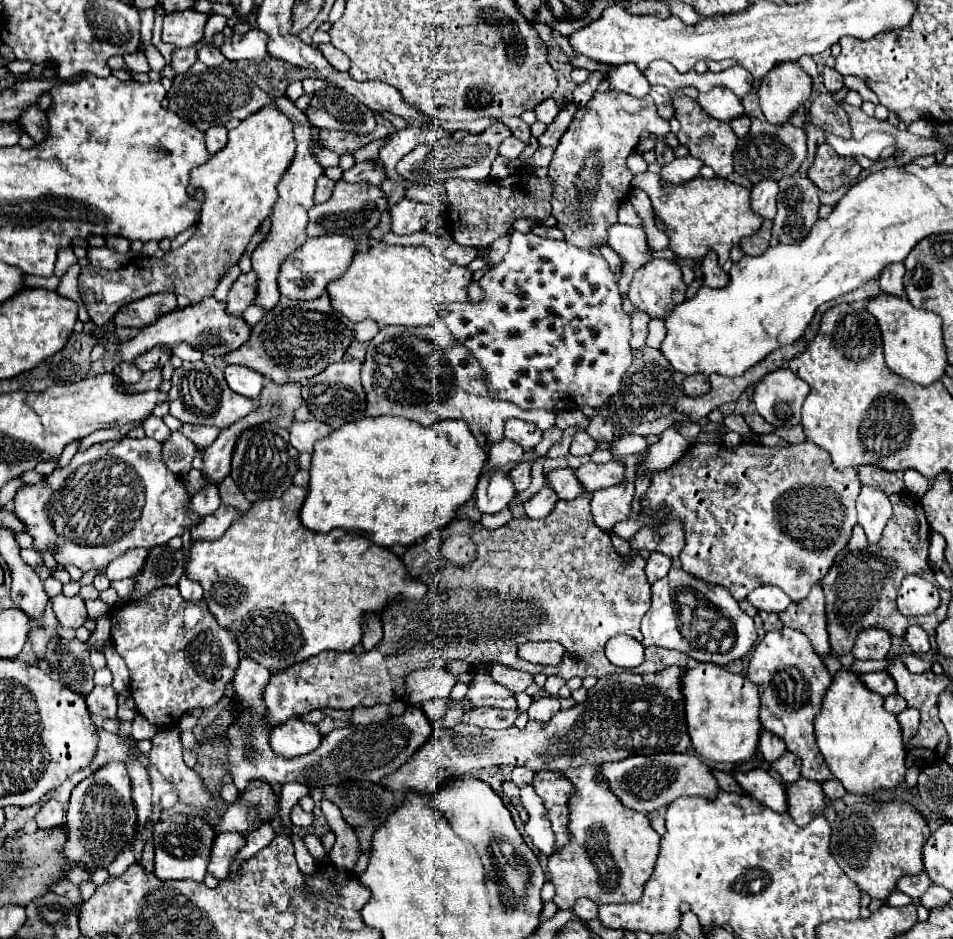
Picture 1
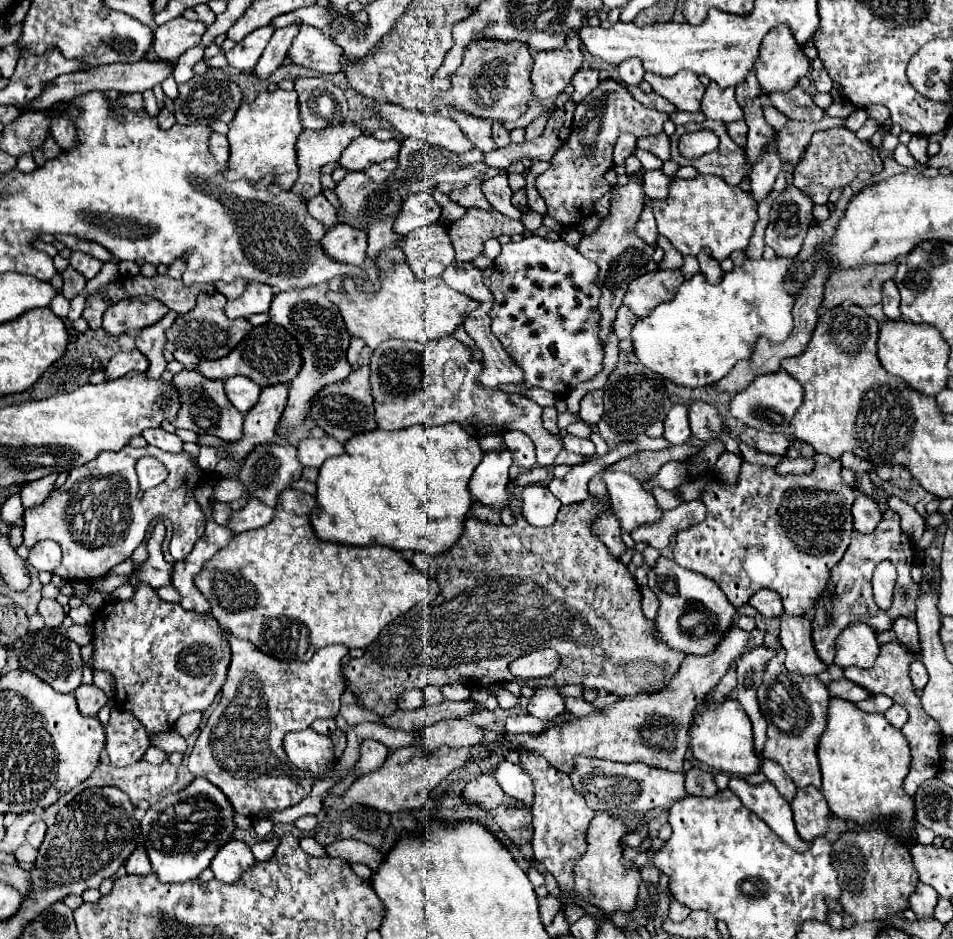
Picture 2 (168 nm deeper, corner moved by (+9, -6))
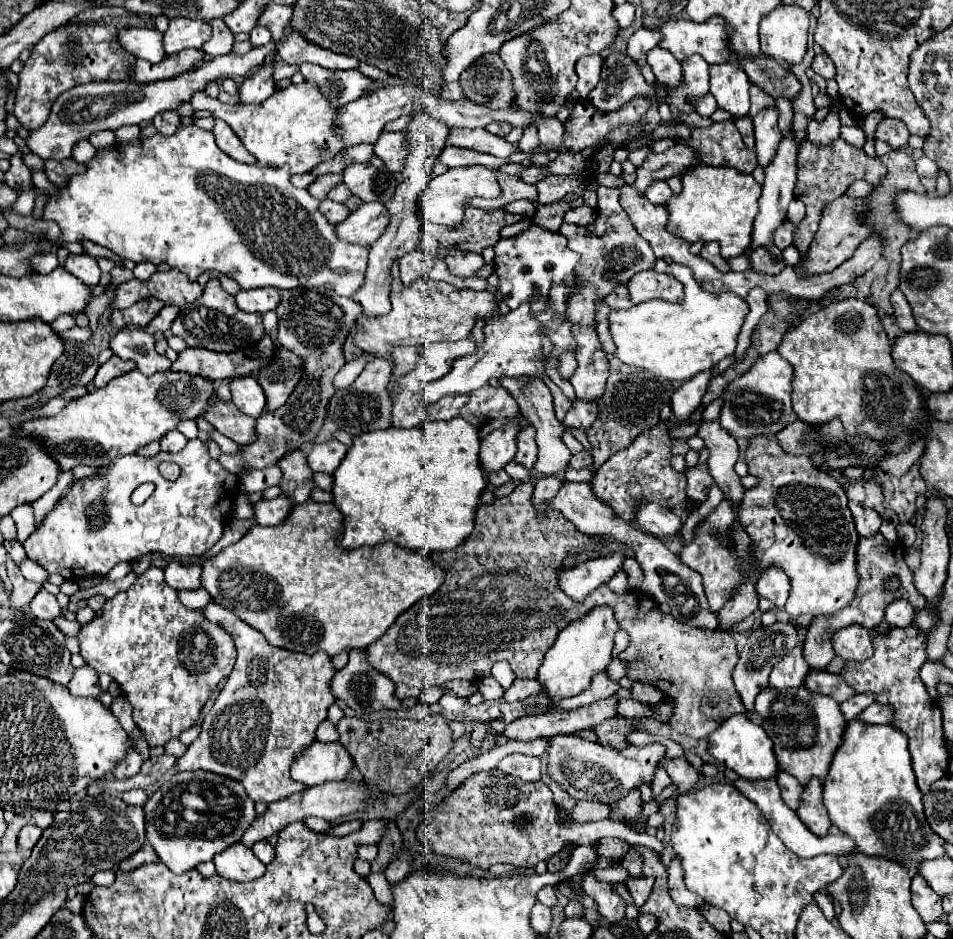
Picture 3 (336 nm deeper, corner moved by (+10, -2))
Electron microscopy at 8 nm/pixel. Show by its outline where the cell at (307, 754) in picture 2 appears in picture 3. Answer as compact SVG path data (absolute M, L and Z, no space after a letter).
M316 740L312 742L312 748L308 748L296 764L292 764L292 778L302 782L306 788L312 788L332 780L346 780L352 766L354 760L340 742L324 744Z

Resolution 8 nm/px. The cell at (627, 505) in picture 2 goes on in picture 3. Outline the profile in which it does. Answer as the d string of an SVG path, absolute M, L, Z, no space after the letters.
M642 504L640 512L636 512L636 522L652 536L676 536L682 528L682 520L660 504Z

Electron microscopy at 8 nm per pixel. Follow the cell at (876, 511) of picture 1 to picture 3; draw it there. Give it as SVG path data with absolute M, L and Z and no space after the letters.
M848 502L848 508L852 512L852 518L854 518L854 524L856 524L856 530L860 536L874 536L880 530L882 520L876 510L856 504L856 502Z

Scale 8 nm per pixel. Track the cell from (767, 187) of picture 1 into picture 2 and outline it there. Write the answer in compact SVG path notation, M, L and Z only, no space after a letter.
M775 146L767 148L767 154L753 166L749 180L751 180L751 196L755 202L765 200L771 190L773 184L777 180L777 174L781 172L781 158Z

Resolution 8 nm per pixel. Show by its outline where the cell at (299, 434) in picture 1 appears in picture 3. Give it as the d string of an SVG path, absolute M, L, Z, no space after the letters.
M330 440L330 442L324 442L324 444L314 444L314 448L308 456L308 464L314 472L332 474L340 466L346 452L348 452L348 448L338 440Z

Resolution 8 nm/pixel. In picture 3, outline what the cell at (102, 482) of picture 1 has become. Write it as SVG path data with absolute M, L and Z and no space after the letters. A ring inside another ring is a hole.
M190 440L186 448L178 454L160 452L154 458L144 456L122 456L112 464L112 468L100 468L100 476L82 478L72 484L68 494L54 506L46 516L44 524L24 542L24 550L30 560L44 566L50 574L60 574L66 580L78 582L86 576L104 576L120 562L134 562L152 552L164 552L168 556L200 556L208 552L222 536L224 522L234 510L234 492L240 484L240 478L222 468L222 464L208 454L208 446L202 440ZM162 462L176 462L182 468L182 474L176 482L164 480L158 472ZM142 482L154 482L156 492L142 506L130 502L130 494Z

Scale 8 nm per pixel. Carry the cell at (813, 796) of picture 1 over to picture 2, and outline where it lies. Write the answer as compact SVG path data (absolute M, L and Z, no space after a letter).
M813 786L799 788L791 802L791 810L797 834L803 840L813 840L815 836L823 836L827 832L831 812L823 800L821 790Z

